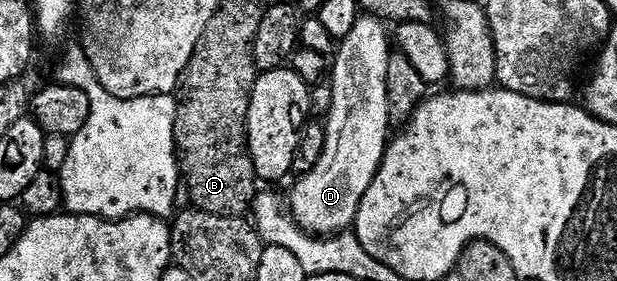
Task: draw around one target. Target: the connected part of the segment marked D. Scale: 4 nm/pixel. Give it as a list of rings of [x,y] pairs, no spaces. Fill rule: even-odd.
[[[360,16],[350,34],[339,43],[336,63],[331,63],[333,106],[324,127],[325,148],[313,170],[296,182],[290,199],[293,220],[309,235],[347,231],[356,221],[366,188],[374,184],[374,176],[380,171],[390,141],[386,92],[390,34],[384,30],[385,23],[379,18]]]

